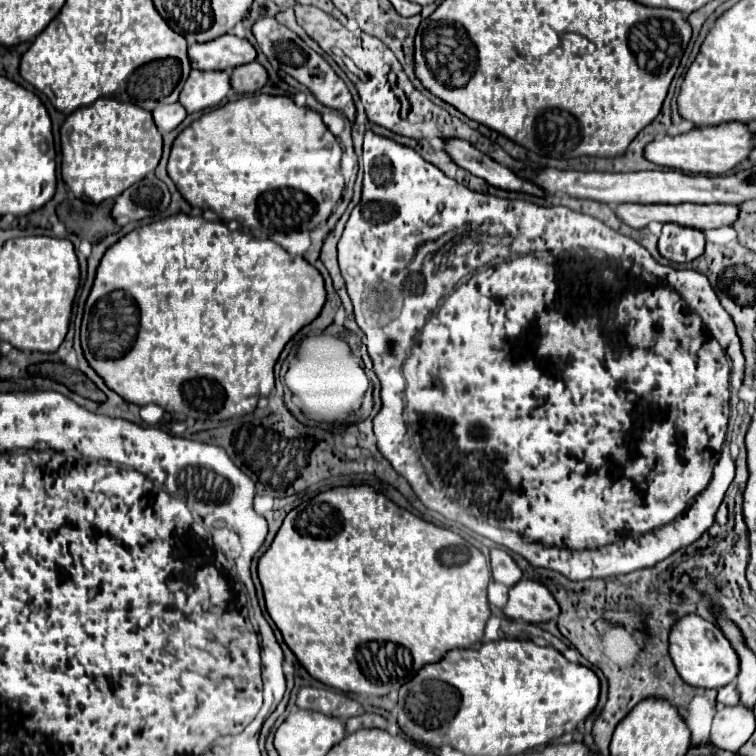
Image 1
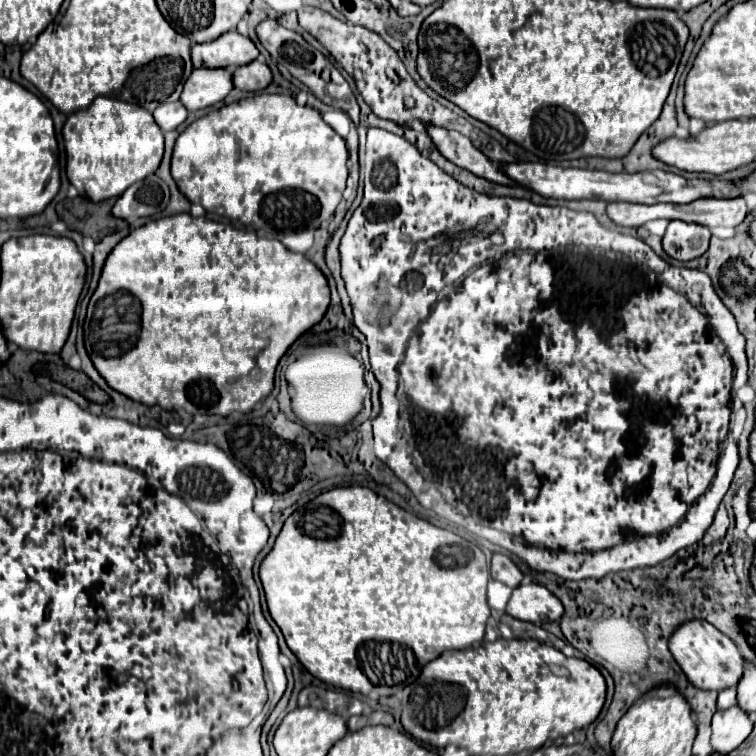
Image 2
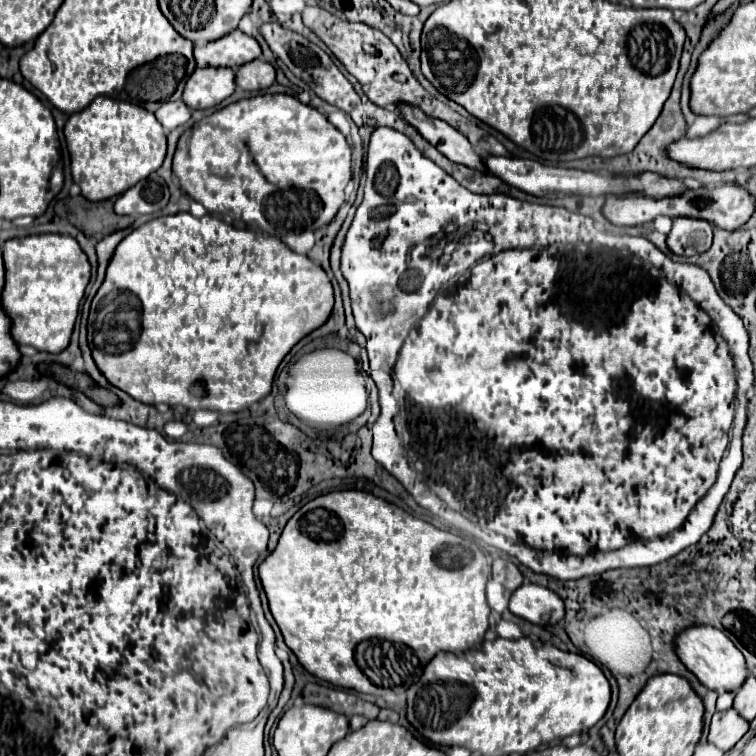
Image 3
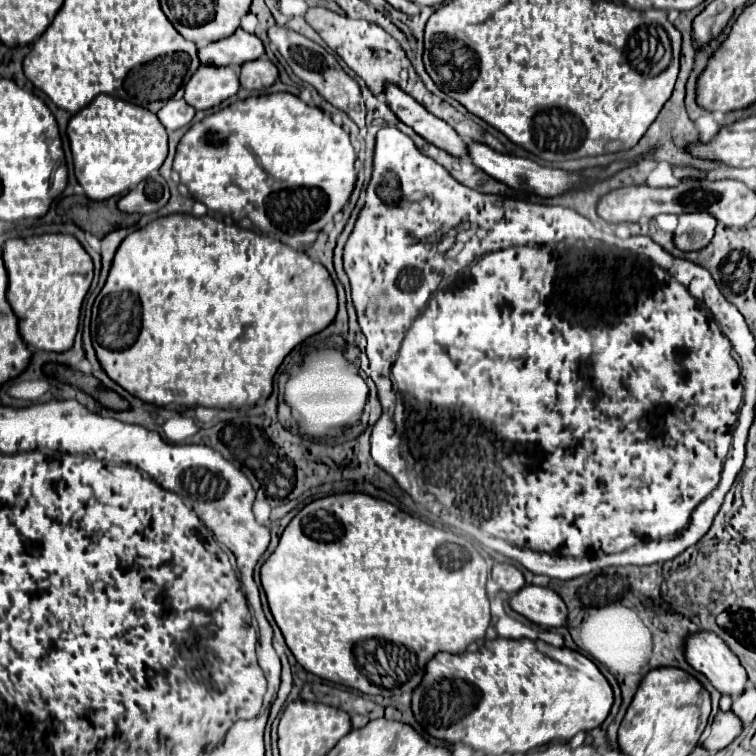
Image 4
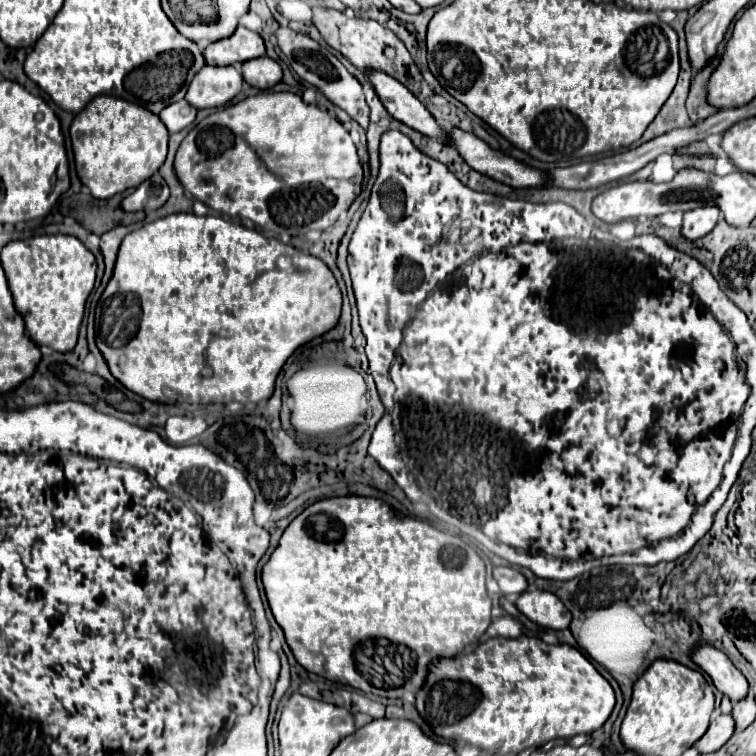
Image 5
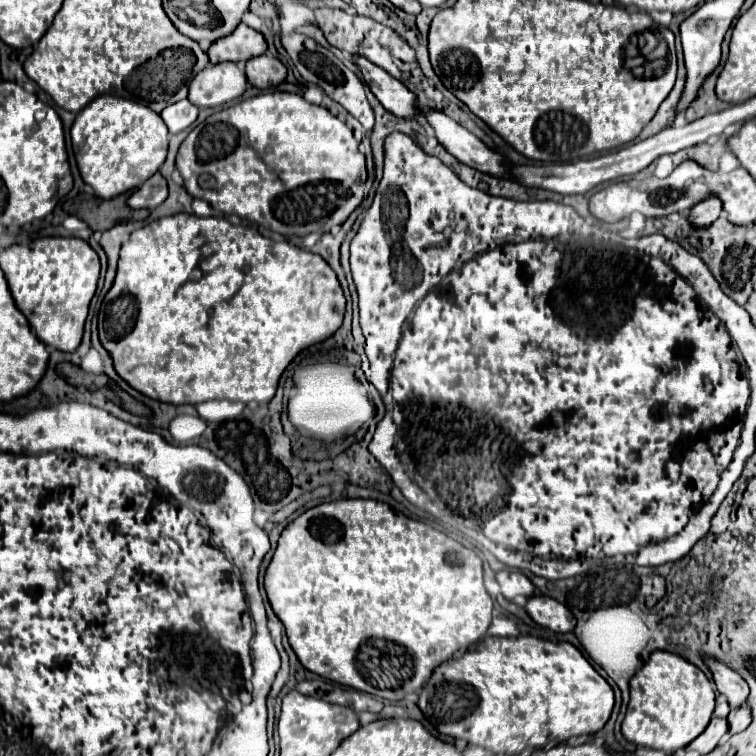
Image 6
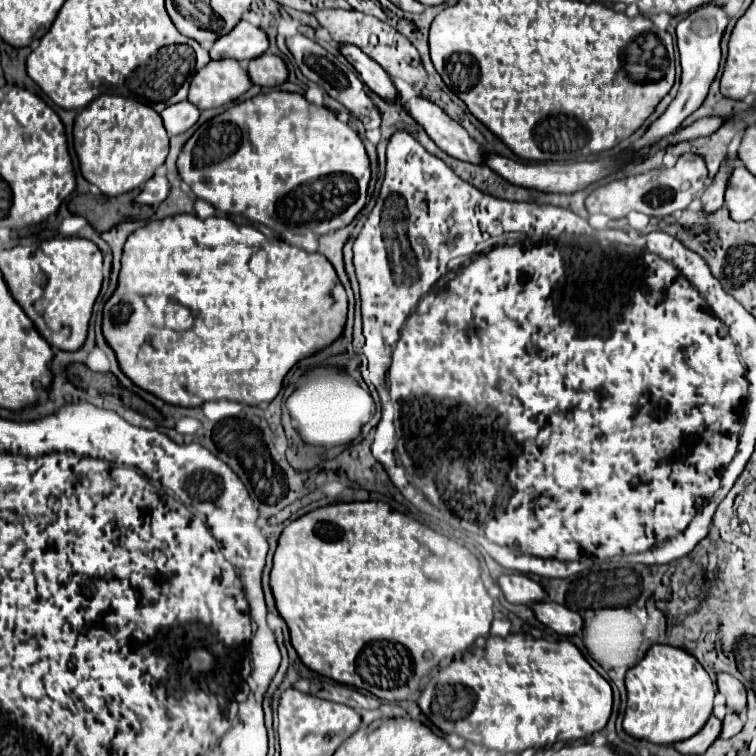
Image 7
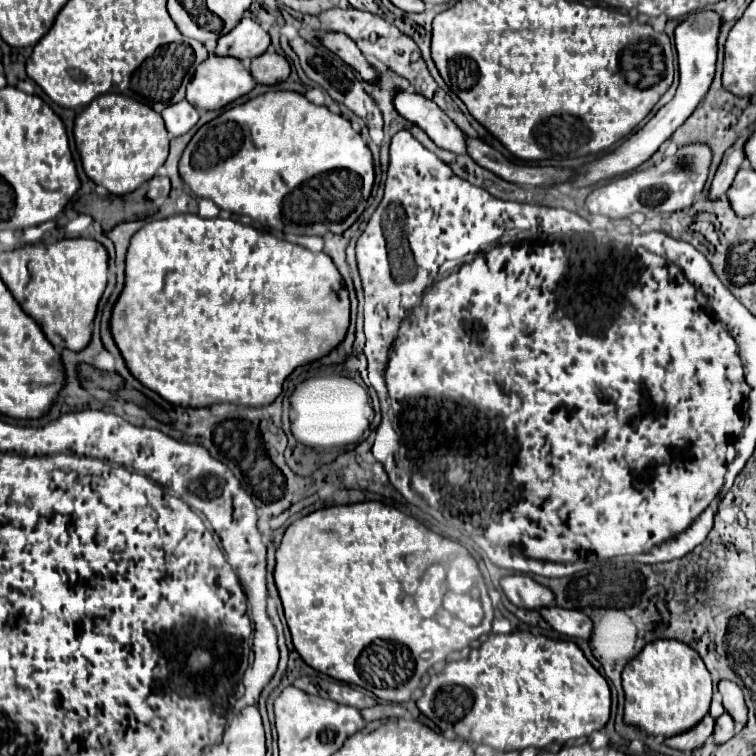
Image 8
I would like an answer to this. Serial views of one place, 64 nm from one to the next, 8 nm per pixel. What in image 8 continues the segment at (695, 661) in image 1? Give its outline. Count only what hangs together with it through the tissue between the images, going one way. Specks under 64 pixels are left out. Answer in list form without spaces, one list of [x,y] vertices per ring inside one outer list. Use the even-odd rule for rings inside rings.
[[[722,680],[718,684],[718,692],[722,694],[722,704],[726,708],[726,712],[732,716],[732,720],[736,722],[738,728],[744,728],[748,718],[748,710],[746,710],[746,704],[744,704],[744,696],[742,696],[742,690],[738,688],[738,684],[734,682],[728,682],[728,680]]]

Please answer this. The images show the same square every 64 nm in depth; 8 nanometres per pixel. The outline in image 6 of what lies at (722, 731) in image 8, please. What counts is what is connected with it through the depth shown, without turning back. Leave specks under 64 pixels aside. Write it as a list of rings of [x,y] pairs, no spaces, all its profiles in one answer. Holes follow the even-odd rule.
[[[734,708],[734,710],[730,710],[730,714],[728,714],[728,726],[730,726],[728,734],[730,736],[742,732],[748,724],[750,724],[750,710],[748,708]]]

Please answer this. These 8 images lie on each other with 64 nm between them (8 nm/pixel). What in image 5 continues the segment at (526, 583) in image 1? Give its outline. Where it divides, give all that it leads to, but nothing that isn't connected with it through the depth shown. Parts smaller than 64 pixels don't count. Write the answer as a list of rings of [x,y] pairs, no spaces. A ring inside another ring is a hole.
[[[526,590],[516,600],[516,606],[526,614],[534,624],[550,630],[566,630],[572,622],[572,614],[552,592]]]

